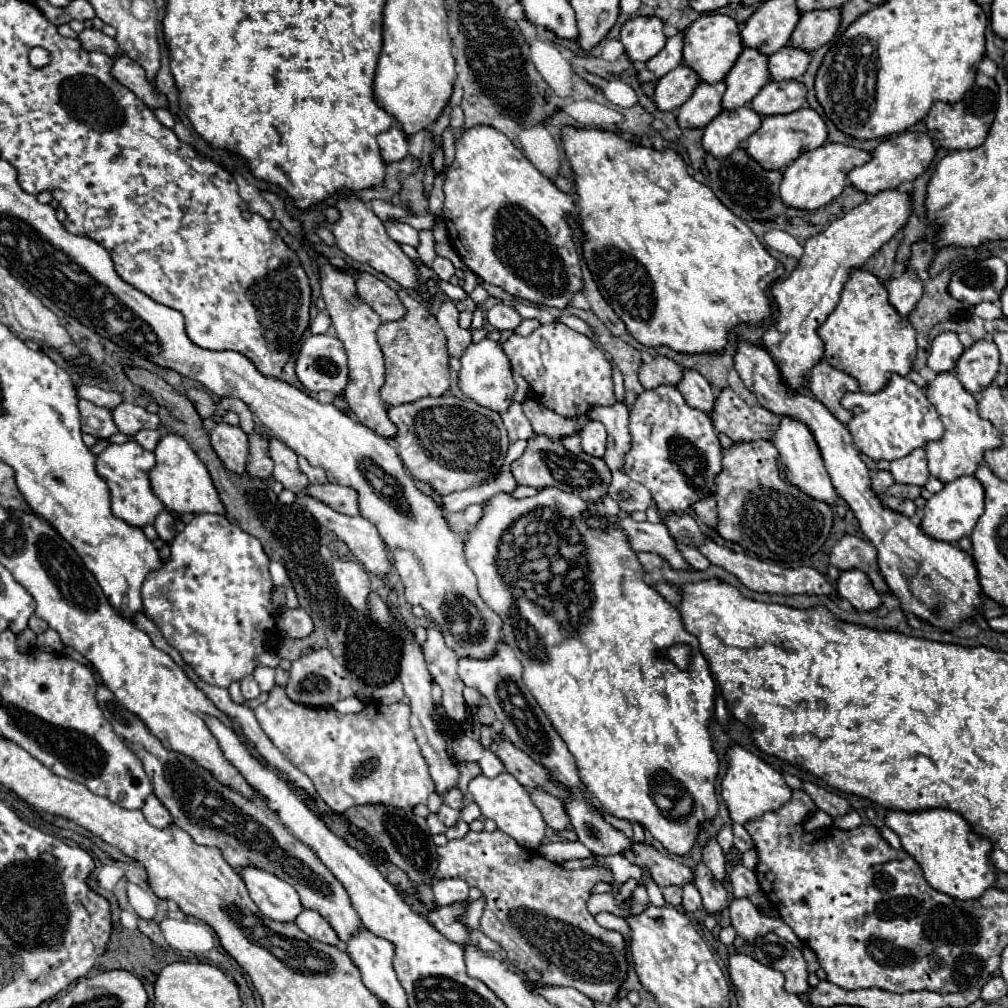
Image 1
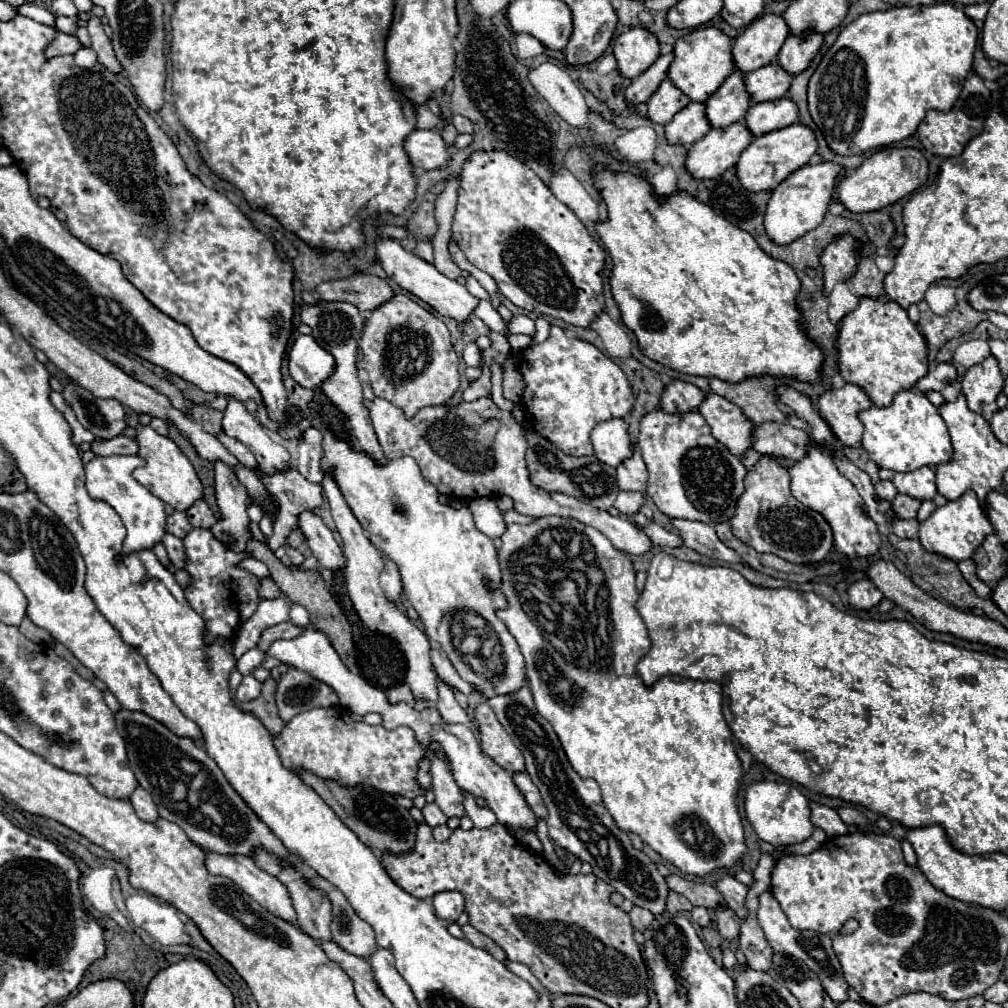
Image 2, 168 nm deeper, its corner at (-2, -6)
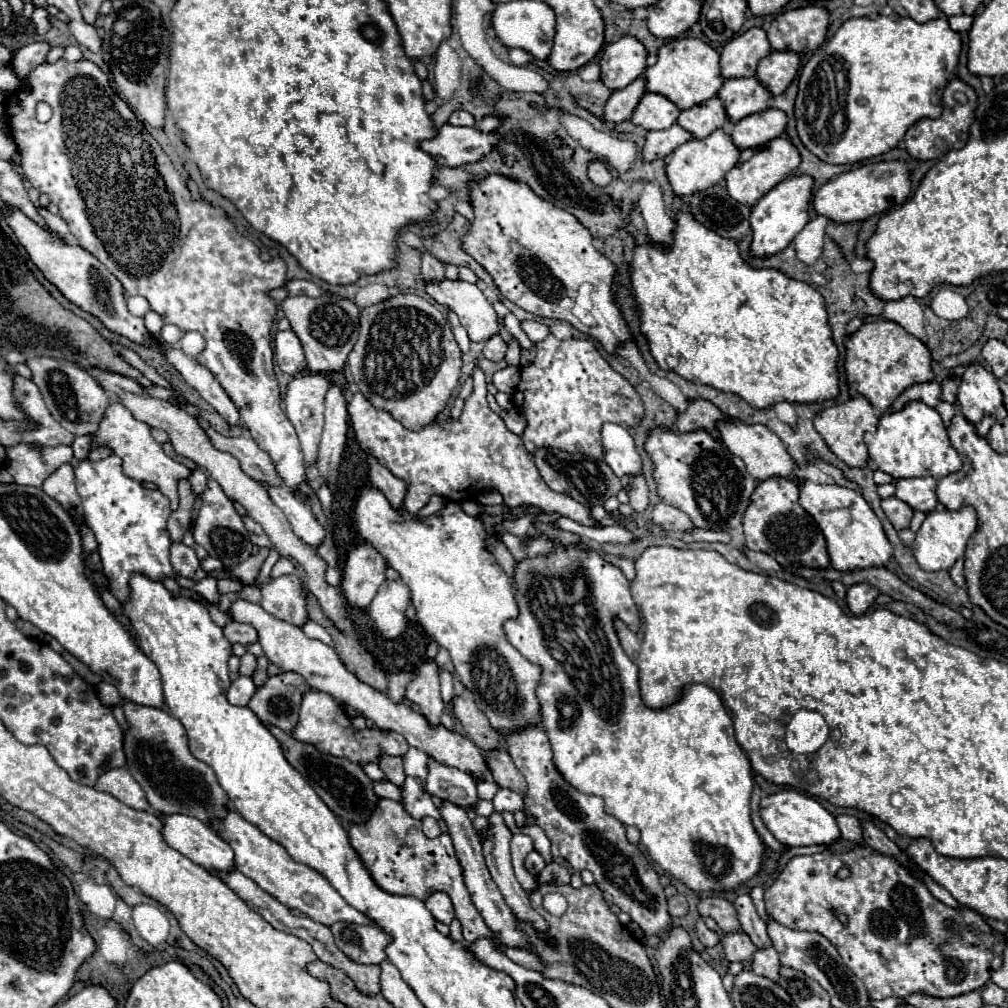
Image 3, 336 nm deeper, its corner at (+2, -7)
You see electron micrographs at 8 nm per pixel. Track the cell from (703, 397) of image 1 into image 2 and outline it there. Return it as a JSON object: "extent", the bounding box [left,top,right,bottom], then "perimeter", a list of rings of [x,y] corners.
{"extent":[698,393,754,457],"perimeter":[[[714,393],[708,395],[698,411],[720,443],[724,443],[736,457],[744,457],[744,453],[752,447],[754,423],[734,403]]]}

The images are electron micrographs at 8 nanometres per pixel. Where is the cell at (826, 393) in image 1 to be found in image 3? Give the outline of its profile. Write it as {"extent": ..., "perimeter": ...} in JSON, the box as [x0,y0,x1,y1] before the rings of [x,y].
{"extent":[814,396,878,466],"perimeter":[[[854,396],[844,404],[836,404],[836,406],[830,406],[826,410],[820,410],[814,418],[814,426],[822,434],[824,442],[848,466],[866,466],[868,450],[864,444],[864,434],[868,430],[874,430],[876,424],[878,424],[878,414],[864,396]]]}

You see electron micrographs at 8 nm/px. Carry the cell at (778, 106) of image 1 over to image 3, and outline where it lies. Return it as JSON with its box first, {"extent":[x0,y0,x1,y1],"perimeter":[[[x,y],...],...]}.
{"extent":[732,108,786,148],"perimeter":[[[768,108],[758,114],[750,114],[734,124],[732,140],[738,148],[754,148],[770,142],[786,130],[786,114],[778,108]]]}

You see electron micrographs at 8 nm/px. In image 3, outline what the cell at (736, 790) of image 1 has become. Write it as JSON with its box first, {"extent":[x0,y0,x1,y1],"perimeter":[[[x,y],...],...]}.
{"extent":[760,790,840,846],"perimeter":[[[780,790],[776,794],[764,796],[760,800],[760,816],[764,826],[774,834],[784,846],[814,846],[830,844],[840,838],[834,816],[814,798],[808,798],[796,790]]]}

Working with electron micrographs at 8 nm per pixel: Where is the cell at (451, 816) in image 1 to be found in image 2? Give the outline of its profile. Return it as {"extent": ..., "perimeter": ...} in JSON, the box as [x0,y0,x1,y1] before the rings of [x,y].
{"extent":[422,803,448,827],"perimeter":[[[426,803],[422,807],[422,815],[424,815],[424,821],[430,825],[430,827],[436,827],[436,825],[446,825],[448,817],[438,809],[436,803]]]}

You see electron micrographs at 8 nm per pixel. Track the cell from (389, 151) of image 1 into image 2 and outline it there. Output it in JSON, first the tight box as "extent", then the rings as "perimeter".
{"extent":[404,131,452,169],"perimeter":[[[414,131],[404,141],[404,149],[416,169],[442,169],[448,167],[452,155],[450,147],[438,131]]]}

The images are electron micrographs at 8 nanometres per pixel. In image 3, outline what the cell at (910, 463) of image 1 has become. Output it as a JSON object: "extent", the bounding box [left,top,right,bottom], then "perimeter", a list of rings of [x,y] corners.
{"extent":[896,478,938,512],"perimeter":[[[900,478],[896,480],[896,496],[910,504],[914,510],[932,512],[938,504],[936,500],[936,480],[926,478]]]}

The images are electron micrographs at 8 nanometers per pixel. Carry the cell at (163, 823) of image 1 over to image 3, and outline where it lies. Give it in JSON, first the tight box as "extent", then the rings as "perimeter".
{"extent":[94,768,150,810],"perimeter":[[[118,768],[102,774],[94,788],[112,794],[114,798],[118,798],[120,802],[124,802],[134,810],[150,810],[144,790],[138,786],[138,782],[132,778],[132,774],[126,768]]]}

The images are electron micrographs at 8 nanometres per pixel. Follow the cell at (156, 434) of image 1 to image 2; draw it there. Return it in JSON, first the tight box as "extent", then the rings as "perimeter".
{"extent":[92,435,138,455],"perimeter":[[[118,435],[118,437],[112,437],[112,439],[106,439],[106,441],[98,441],[94,439],[92,443],[92,453],[94,455],[134,455],[138,451],[138,443],[130,437],[124,437],[124,435]]]}

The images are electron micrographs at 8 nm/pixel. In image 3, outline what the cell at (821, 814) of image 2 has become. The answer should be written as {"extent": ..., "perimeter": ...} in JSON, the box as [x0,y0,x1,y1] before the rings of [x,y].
{"extent":[836,816,862,842],"perimeter":[[[836,816],[836,824],[840,828],[840,836],[850,842],[862,842],[862,828],[858,826],[858,818],[854,816]]]}

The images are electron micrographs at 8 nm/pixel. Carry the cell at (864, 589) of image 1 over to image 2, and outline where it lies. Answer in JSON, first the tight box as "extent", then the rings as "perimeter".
{"extent":[848,579,884,611],"perimeter":[[[870,579],[854,581],[848,587],[848,601],[850,601],[850,605],[854,605],[856,609],[862,609],[862,611],[868,611],[868,609],[876,607],[882,601],[882,597],[884,597],[882,591]]]}

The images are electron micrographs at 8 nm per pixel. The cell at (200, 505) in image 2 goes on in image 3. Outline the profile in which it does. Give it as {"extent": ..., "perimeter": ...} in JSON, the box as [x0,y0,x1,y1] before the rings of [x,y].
{"extent":[190,470,206,496],"perimeter":[[[196,470],[196,472],[192,472],[192,476],[190,476],[190,484],[192,484],[192,492],[194,492],[194,496],[200,496],[202,492],[204,492],[204,486],[206,486],[206,474],[204,474],[204,470]]]}

